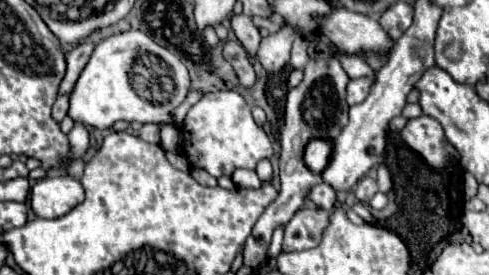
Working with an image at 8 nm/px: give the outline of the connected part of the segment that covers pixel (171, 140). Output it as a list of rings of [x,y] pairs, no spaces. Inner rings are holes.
[[[167,124],[161,128],[161,144],[165,150],[175,150],[175,152],[181,152],[181,132]]]

